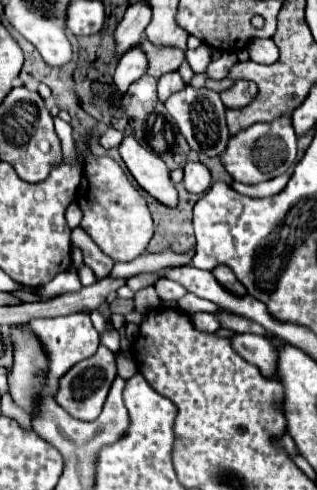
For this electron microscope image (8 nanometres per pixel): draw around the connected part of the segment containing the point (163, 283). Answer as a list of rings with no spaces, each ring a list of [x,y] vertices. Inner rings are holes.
[[[160,277],[160,279],[154,283],[154,287],[156,287],[156,293],[158,293],[158,297],[160,297],[162,301],[178,301],[178,299],[182,299],[182,297],[186,295],[186,289],[184,289],[180,283],[170,281],[170,279],[166,279],[166,277]]]

